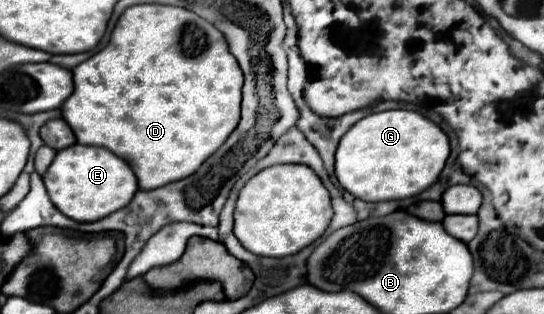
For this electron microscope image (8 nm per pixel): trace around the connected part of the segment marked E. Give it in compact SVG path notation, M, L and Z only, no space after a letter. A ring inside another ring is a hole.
M74 143L68 149L62 149L56 153L56 159L48 167L46 175L42 175L44 185L48 189L48 195L52 203L70 219L74 221L98 221L126 203L134 197L138 183L130 169L130 165L116 157L112 151L102 147L90 147Z

